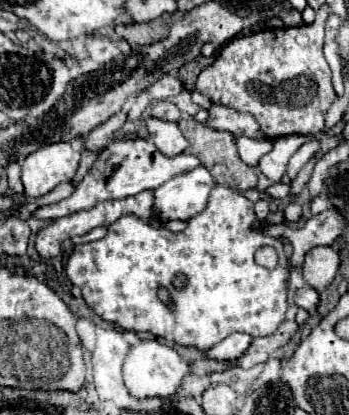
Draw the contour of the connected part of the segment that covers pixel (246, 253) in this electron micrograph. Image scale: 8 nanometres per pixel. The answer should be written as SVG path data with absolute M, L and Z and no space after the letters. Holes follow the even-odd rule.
M215 185L213 193L211 193L211 197L209 197L209 205L205 207L205 211L201 211L197 217L193 217L193 219L187 223L187 229L185 229L185 231L181 231L181 233L171 233L171 231L167 231L167 229L153 229L153 227L149 227L149 223L145 223L145 221L141 221L141 219L137 219L137 217L133 217L133 215L119 217L113 225L109 225L109 231L107 231L107 235L105 235L103 239L93 241L93 243L85 243L85 245L77 245L77 247L73 249L73 253L71 253L69 261L67 261L65 273L67 273L69 281L81 289L83 299L87 301L89 309L93 309L95 315L99 315L101 319L105 319L105 321L109 321L109 323L113 323L113 325L117 325L117 327L121 327L121 329L125 329L125 331L137 331L137 333L139 333L139 331L149 331L149 333L153 333L153 335L157 335L157 337L161 337L161 339L165 339L165 341L171 341L171 343L177 343L177 345L183 345L183 347L195 347L195 349L201 349L201 351L213 347L217 341L225 339L229 333L235 333L235 331L239 331L239 333L249 333L251 337L273 335L273 333L277 331L279 323L285 321L289 265L287 265L287 257L285 257L285 253L283 253L283 243L281 243L279 239L267 237L267 235L261 233L261 231L253 231L251 225L255 225L255 221L259 221L259 219L255 217L255 213L253 213L253 203L251 203L247 197L243 197L243 195L237 193L235 189L225 189L223 185ZM261 245L275 245L275 249L277 249L277 253L279 253L279 263L277 263L277 267L271 269L271 271L267 271L265 267L259 267L259 265L255 263L255 259L253 259L255 251L257 251ZM159 287L165 287L165 289L169 291L171 301L173 301L173 309L171 309L169 305L165 305L165 303L157 297Z

